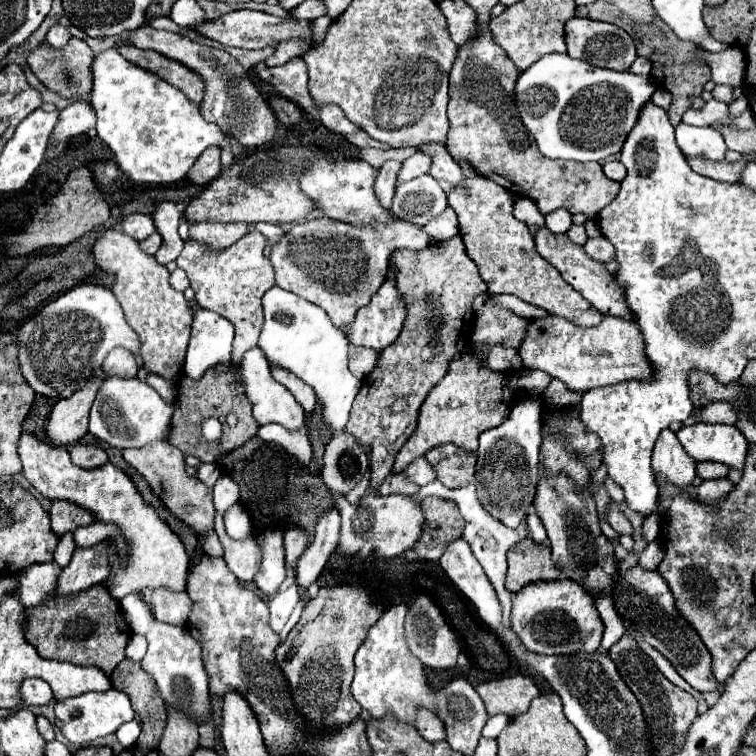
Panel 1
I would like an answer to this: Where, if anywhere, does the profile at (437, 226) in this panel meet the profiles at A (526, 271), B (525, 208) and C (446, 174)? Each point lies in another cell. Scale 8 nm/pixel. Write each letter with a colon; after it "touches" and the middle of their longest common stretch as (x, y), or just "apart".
A: touches (456, 217)
B: apart
C: apart

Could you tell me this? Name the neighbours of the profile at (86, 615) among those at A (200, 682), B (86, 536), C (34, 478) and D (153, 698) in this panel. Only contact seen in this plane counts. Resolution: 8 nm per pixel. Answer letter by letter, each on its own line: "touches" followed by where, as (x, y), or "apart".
A: touches (124, 617)
B: apart
C: touches (110, 593)
D: touches (116, 665)

